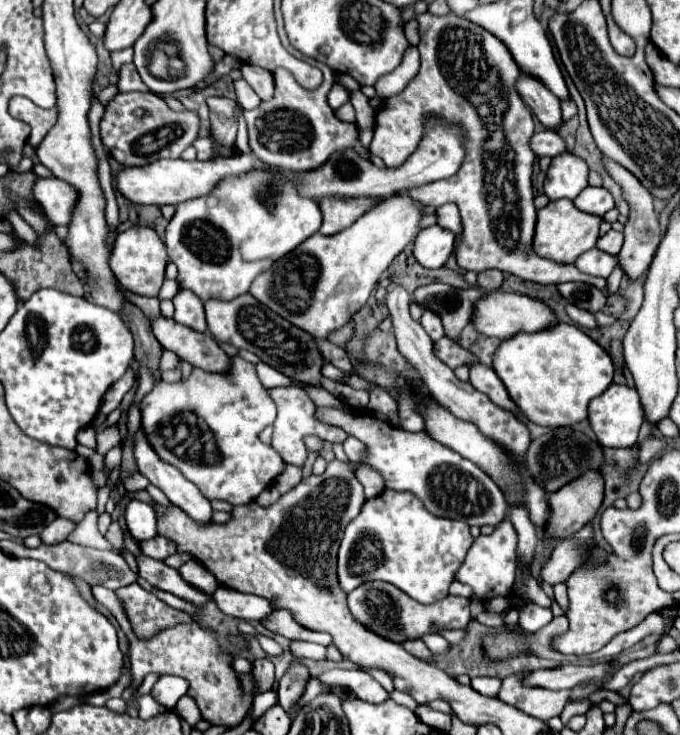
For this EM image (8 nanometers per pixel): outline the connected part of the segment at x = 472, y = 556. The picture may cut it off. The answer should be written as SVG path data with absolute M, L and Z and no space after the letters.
M506 518L494 528L492 534L488 536L480 534L472 542L472 546L468 548L466 560L456 572L456 580L462 584L468 584L474 590L474 594L478 594L482 600L490 600L494 596L508 596L512 592L512 584L516 578L516 568L514 568L516 544L518 544L516 530L512 528L512 522Z

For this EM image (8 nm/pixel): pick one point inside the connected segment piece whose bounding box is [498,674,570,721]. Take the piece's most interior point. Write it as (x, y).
(542, 704)

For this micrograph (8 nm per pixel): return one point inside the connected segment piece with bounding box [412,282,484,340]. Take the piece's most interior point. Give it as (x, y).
(456, 307)

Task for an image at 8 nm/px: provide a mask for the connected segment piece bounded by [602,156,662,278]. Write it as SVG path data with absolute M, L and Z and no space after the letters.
M604 156L604 158L602 158L602 164L604 164L604 170L612 176L612 180L620 186L622 196L624 196L624 200L626 200L628 206L630 206L628 222L624 224L624 246L622 246L618 258L620 258L620 264L622 264L622 270L624 270L626 276L630 276L630 278L640 278L640 276L644 276L644 272L648 270L648 266L650 266L650 262L652 262L652 256L654 256L654 252L656 252L656 248L658 248L658 244L660 244L660 240L662 240L660 230L658 230L658 218L656 218L656 212L654 212L654 206L652 206L654 198L650 196L648 190L644 190L644 186L636 180L634 174L630 174L626 168L622 168L622 166L620 166L618 162L614 162L612 158Z

